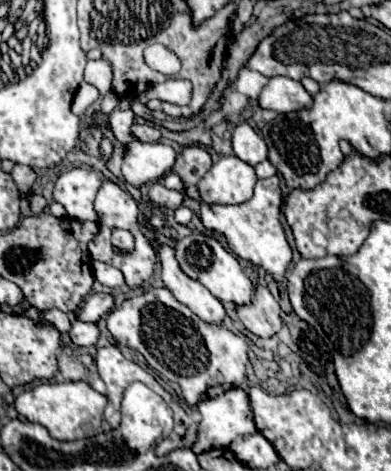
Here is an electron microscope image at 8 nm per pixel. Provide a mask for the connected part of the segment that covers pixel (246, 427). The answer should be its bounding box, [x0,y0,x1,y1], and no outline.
[192,387,256,455]

